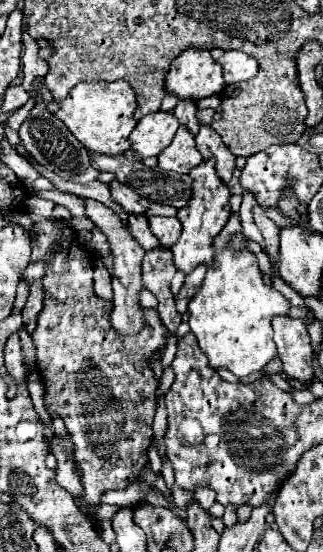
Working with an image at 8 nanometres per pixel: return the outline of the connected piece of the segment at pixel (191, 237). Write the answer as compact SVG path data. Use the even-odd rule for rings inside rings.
M204 160L198 166L194 166L188 176L192 178L192 200L188 200L186 208L178 210L178 220L182 222L182 236L180 240L172 246L174 252L174 264L176 268L180 268L182 272L192 272L198 264L212 264L214 260L214 250L212 250L212 238L224 228L224 224L230 218L230 206L228 200L220 200L218 192L212 192L212 188L218 188L218 174L214 168L212 160ZM214 180L214 184L212 184Z

